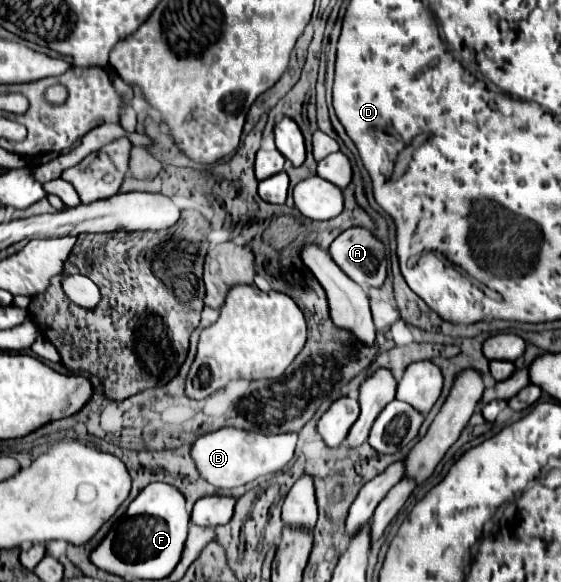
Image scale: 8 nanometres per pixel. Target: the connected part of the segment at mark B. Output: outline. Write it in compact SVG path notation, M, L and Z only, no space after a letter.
M219 428L195 440L191 446L191 458L203 480L217 488L237 488L253 482L259 476L279 472L295 452L297 434L263 436L257 432L243 432L239 428Z

